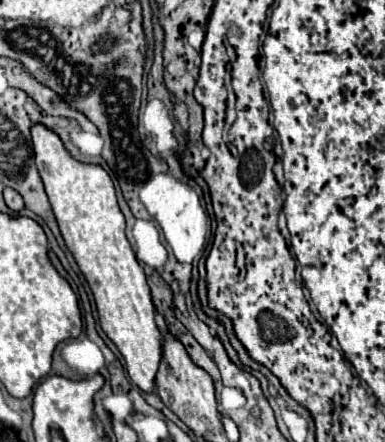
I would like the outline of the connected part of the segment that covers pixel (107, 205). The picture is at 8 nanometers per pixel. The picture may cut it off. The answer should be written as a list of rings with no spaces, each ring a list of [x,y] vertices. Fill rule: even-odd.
[[[35,123],[31,139],[35,165],[45,183],[65,245],[93,291],[99,325],[123,355],[131,381],[141,391],[153,391],[153,379],[161,361],[161,333],[155,325],[155,307],[143,267],[137,263],[125,237],[125,217],[119,209],[113,181],[101,165],[73,159],[59,135],[49,127]]]

